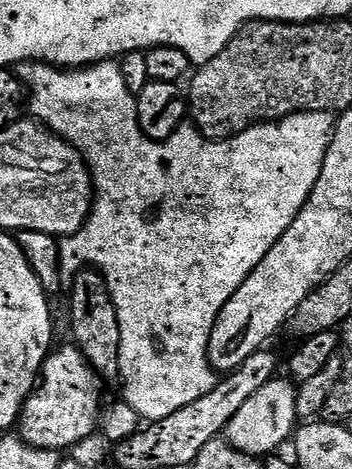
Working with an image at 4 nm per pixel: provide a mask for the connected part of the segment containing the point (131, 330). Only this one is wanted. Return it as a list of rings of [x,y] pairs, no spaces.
[[[117,60],[99,61],[96,65],[87,65],[81,69],[64,69],[57,65],[41,63],[23,63],[17,66],[16,72],[22,78],[28,94],[28,113],[63,137],[65,141],[78,150],[90,168],[90,180],[94,183],[94,203],[90,207],[85,223],[70,237],[61,238],[59,262],[61,272],[66,275],[81,273],[89,267],[102,274],[106,280],[108,291],[114,300],[116,315],[120,319],[120,386],[121,400],[134,408],[143,422],[163,421],[172,415],[172,411],[180,411],[180,407],[188,407],[188,403],[196,403],[208,391],[218,384],[220,377],[208,359],[208,339],[212,335],[212,327],[220,315],[220,311],[236,295],[236,291],[248,279],[251,271],[272,251],[272,247],[292,227],[292,219],[300,215],[308,195],[312,195],[312,187],[316,187],[316,179],[320,179],[320,167],[324,167],[324,155],[330,146],[334,134],[336,117],[333,113],[294,113],[290,117],[282,117],[279,121],[268,121],[253,125],[248,131],[231,137],[229,141],[211,141],[204,137],[193,124],[183,123],[168,139],[153,141],[140,131],[140,123],[136,115],[137,96],[128,91],[121,75],[121,67]]]

